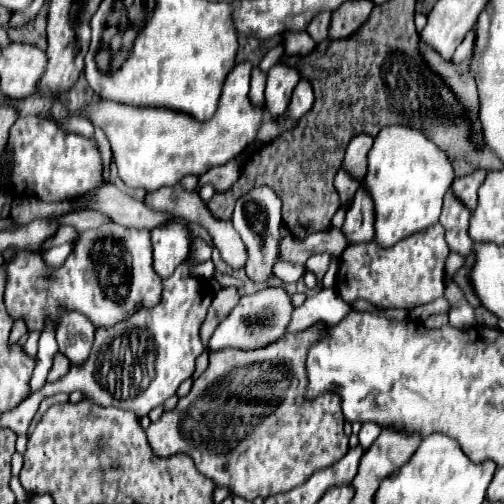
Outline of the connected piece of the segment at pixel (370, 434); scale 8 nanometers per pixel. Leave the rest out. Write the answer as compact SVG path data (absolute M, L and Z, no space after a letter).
M364 423L362 429L360 429L360 433L358 433L360 447L368 449L376 441L376 437L380 435L380 431L382 431L382 427L376 427L376 423Z

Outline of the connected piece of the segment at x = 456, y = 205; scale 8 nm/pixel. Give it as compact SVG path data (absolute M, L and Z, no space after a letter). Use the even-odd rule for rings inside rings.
M452 189L444 195L444 207L440 215L440 225L446 229L446 241L450 251L460 255L470 255L474 241L468 235L468 221L472 211L454 195Z

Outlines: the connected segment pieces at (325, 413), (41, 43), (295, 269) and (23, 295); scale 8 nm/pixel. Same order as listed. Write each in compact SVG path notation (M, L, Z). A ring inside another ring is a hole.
M318 321L314 325L310 325L308 329L304 331L296 331L296 333L286 333L284 339L278 339L276 343L270 343L268 347L262 347L262 349L256 349L256 351L240 351L240 349L220 349L220 351L212 351L210 353L210 365L208 369L194 381L190 393L186 397L182 397L178 401L178 405L172 409L172 411L166 411L156 423L152 423L146 433L148 433L148 443L150 447L156 451L156 455L160 457L166 457L166 455L174 455L174 453L188 453L198 471L212 479L216 487L226 487L230 489L234 495L240 495L244 499L256 499L256 497L268 497L268 495L274 495L274 493L286 493L286 491L292 491L294 487L300 487L302 483L306 483L310 479L310 475L318 469L324 469L324 467L330 467L332 463L336 463L338 459L342 459L346 453L348 453L348 435L344 433L344 415L342 415L342 407L340 407L340 397L334 393L334 391L324 391L322 395L318 395L316 399L306 399L304 393L306 393L306 387L308 387L308 373L306 373L306 357L308 357L308 351L312 345L316 345L320 339L326 337L326 323L324 321Z
M42 9L34 21L30 21L26 27L18 31L8 31L8 35L10 35L10 41L30 43L44 49L46 47L46 11Z
M276 263L274 265L274 275L282 279L282 283L294 283L302 277L302 273L306 271L306 267L300 265L292 265L292 263Z
M106 221L98 229L88 229L80 233L74 243L74 251L68 255L62 267L46 269L44 261L36 257L40 255L28 251L16 253L16 259L8 267L8 283L4 293L4 301L8 305L10 315L14 319L26 317L28 331L42 331L44 315L52 315L52 319L58 321L56 309L60 305L84 313L94 323L94 327L110 327L112 323L116 323L116 319L124 319L128 311L136 311L136 307L152 307L160 301L162 279L152 267L152 241L148 229L126 229L120 223Z

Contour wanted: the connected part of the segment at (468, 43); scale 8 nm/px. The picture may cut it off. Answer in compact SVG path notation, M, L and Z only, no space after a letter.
M470 31L470 33L464 37L464 41L460 43L460 47L456 49L456 53L454 53L454 57L452 57L452 63L460 65L464 59L468 59L468 57L472 55L472 45L474 45L474 31Z

